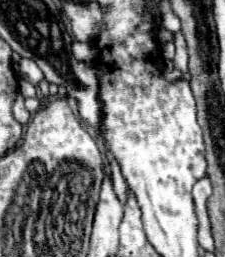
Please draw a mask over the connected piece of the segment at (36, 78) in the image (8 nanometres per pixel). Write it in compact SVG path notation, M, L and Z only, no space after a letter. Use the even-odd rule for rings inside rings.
M21 59L21 63L19 63L19 77L27 79L33 85L39 85L43 81L41 69L35 65L35 61L29 61L29 59Z

